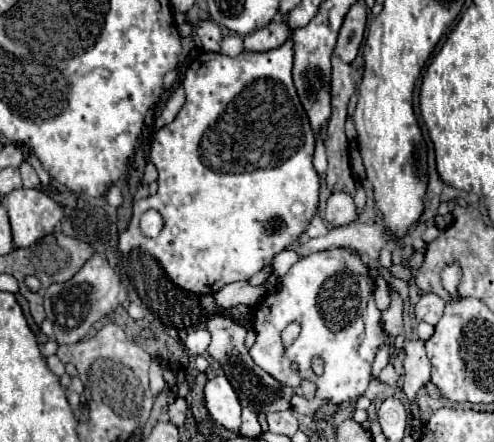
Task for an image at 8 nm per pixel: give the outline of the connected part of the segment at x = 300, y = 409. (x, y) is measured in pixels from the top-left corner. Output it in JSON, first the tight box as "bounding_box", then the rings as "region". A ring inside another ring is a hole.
{"bounding_box":[249,249,387,415],"region":[[[325,249],[311,253],[307,257],[301,257],[281,279],[275,291],[263,297],[263,301],[253,311],[253,331],[257,335],[253,347],[249,349],[249,355],[253,361],[267,371],[271,377],[275,377],[285,387],[299,387],[303,379],[311,379],[317,383],[317,395],[313,399],[303,399],[299,395],[291,397],[291,409],[301,415],[313,415],[319,411],[323,401],[331,401],[333,405],[341,405],[345,401],[355,401],[361,397],[371,381],[371,363],[375,359],[375,353],[383,345],[387,333],[381,327],[381,311],[375,305],[373,299],[373,279],[369,277],[369,267],[363,263],[361,255],[345,249]],[[289,323],[301,323],[301,335],[291,347],[283,347],[281,343],[281,331]],[[319,355],[325,359],[325,371],[323,375],[315,375],[311,371],[311,359]]]}

